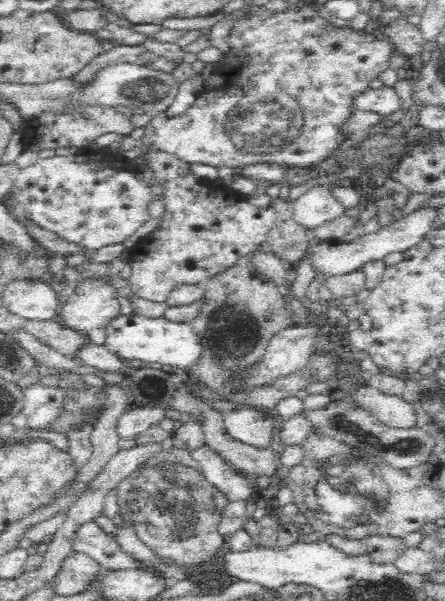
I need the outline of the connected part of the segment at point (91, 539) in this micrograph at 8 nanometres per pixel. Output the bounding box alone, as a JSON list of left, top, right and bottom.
[70,519,145,570]

